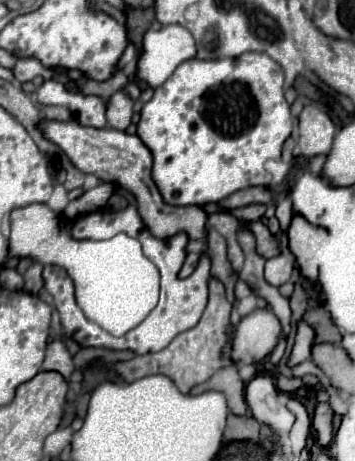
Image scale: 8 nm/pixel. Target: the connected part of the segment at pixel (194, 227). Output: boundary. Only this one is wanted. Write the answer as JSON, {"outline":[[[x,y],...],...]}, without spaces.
{"outline":[[[41,120],[37,124],[37,130],[41,130],[41,134],[51,140],[53,144],[57,144],[71,160],[71,164],[85,172],[85,174],[95,174],[99,180],[103,182],[113,182],[121,188],[127,188],[135,194],[137,204],[139,204],[139,214],[143,218],[143,222],[147,224],[147,228],[153,232],[153,236],[157,238],[169,238],[177,232],[187,232],[191,242],[187,246],[187,260],[179,272],[181,278],[187,278],[197,262],[199,256],[205,252],[205,222],[207,222],[207,214],[199,208],[199,206],[185,206],[185,208],[177,208],[177,206],[167,206],[155,186],[155,182],[151,180],[151,152],[143,146],[143,142],[137,136],[119,132],[115,128],[85,128],[75,120],[67,120],[67,122],[57,122],[57,120]]]}

